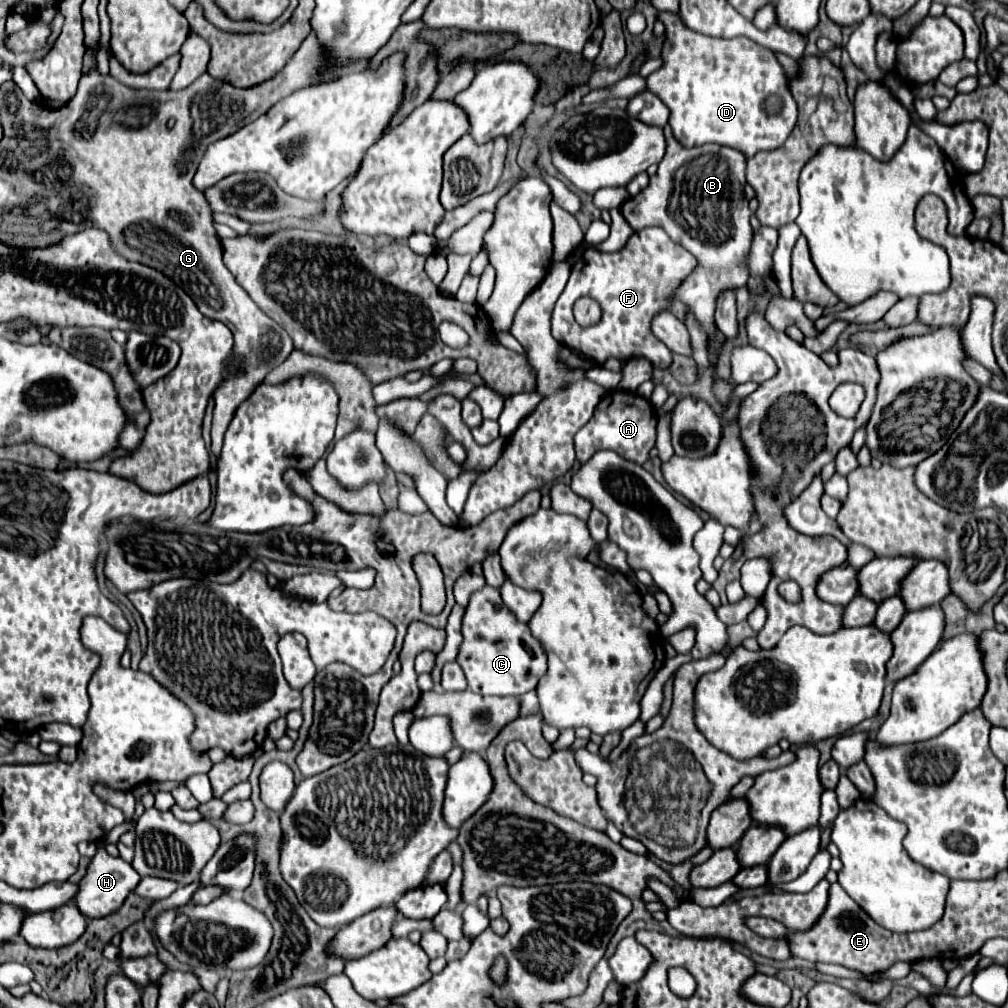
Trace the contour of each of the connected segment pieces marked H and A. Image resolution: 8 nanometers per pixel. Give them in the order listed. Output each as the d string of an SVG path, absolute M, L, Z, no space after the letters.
M104 838L98 840L96 844L98 844L96 854L88 864L86 874L78 882L78 894L74 896L74 904L78 906L78 910L82 910L82 914L86 914L86 918L102 918L102 916L118 910L118 906L136 888L136 884L140 880L140 876L136 874L136 870L128 862L106 854L106 840Z
M612 390L608 392L600 404L594 410L594 416L588 420L586 426L582 426L574 438L574 448L576 448L576 458L580 462L586 462L586 458L592 458L594 452L598 450L614 450L620 456L644 464L648 460L648 452L656 444L656 410L654 406L634 394L634 392L622 392L622 390Z

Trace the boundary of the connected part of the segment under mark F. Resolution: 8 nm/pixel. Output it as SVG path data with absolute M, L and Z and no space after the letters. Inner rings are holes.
M644 228L626 242L626 246L612 254L598 250L584 250L582 258L574 262L570 280L552 310L552 336L570 350L582 352L594 364L604 364L608 358L624 362L632 356L642 356L652 362L654 368L668 368L672 352L650 332L652 316L668 308L674 288L696 266L694 256L672 242L662 228ZM590 296L602 306L602 322L598 326L582 328L576 324L572 306L578 298Z

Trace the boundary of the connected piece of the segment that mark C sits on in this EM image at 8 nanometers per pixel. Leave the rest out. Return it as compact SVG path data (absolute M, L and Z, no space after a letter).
M488 584L470 596L462 618L462 644L456 662L462 666L468 688L474 694L522 696L534 690L538 680L546 676L546 652L542 650L542 642L530 634L526 622L518 622L518 618L506 610L500 590Z

